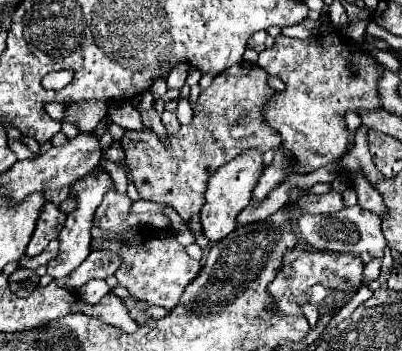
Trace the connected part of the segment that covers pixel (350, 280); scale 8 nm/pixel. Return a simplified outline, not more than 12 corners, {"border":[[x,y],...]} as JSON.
{"border":[[289,250],[269,286],[283,314],[301,314],[311,286],[355,290],[353,254]]}

